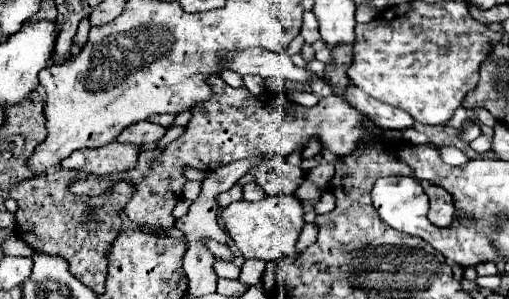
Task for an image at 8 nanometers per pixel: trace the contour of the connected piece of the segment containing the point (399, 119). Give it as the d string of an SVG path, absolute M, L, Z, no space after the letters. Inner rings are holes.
M355 85L349 87L347 91L347 99L359 109L369 113L369 117L381 125L383 129L395 129L395 131L403 131L403 129L411 129L415 125L415 121L401 109L391 107L387 103L381 103L373 97L369 97L367 93L363 93L361 89L357 89Z

